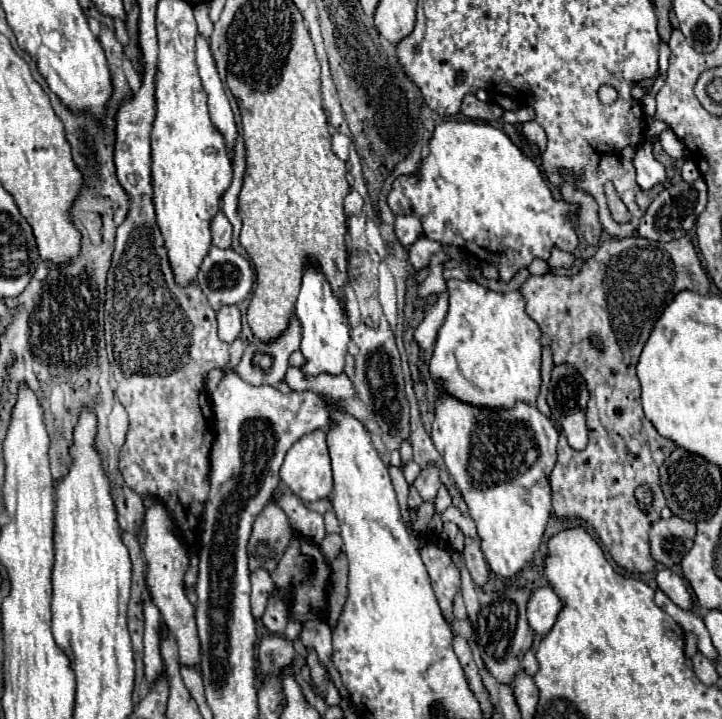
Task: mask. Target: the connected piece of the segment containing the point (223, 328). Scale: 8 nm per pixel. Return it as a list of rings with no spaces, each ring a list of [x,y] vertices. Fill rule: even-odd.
[[[222,306],[218,316],[218,338],[222,342],[234,342],[240,336],[240,310],[238,306]]]

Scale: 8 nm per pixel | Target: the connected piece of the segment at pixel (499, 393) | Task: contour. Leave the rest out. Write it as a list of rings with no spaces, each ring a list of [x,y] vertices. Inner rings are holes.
[[[448,280],[450,308],[438,330],[430,376],[438,390],[470,406],[510,410],[516,402],[536,404],[540,390],[540,328],[526,314],[520,292],[492,292],[476,282]]]

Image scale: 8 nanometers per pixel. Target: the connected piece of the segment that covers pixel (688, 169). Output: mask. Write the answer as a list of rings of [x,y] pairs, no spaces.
[[[684,162],[684,166],[682,166],[682,180],[684,182],[694,182],[694,180],[698,180],[700,178],[700,170],[698,170],[698,166],[694,164],[694,162]]]

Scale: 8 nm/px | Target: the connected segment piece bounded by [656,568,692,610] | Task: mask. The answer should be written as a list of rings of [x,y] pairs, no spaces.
[[[670,568],[658,570],[658,574],[656,574],[656,584],[658,584],[658,588],[660,588],[664,594],[668,594],[668,598],[670,598],[674,604],[678,604],[678,606],[684,608],[684,610],[690,610],[692,598],[690,598],[690,594],[688,594],[686,586],[684,586],[684,580],[682,580],[676,572],[672,572]]]

